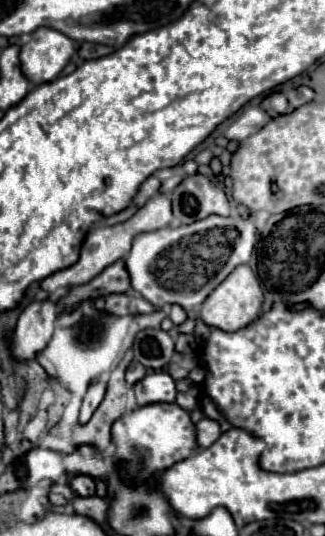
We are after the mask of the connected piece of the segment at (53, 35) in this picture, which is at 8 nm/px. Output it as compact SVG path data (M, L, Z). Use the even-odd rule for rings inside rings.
M37 28L19 50L23 76L33 84L53 82L67 66L73 52L75 44L71 38L51 28Z

